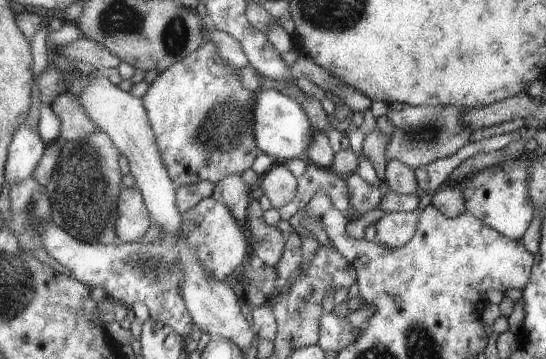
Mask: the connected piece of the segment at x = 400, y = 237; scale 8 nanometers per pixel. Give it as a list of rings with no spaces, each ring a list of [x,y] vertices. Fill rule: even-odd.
[[[418,192],[419,206],[416,211],[386,213],[376,221],[375,242],[387,246],[390,249],[398,249],[407,244],[416,233],[419,225],[421,211],[431,205],[431,199],[435,192]]]

